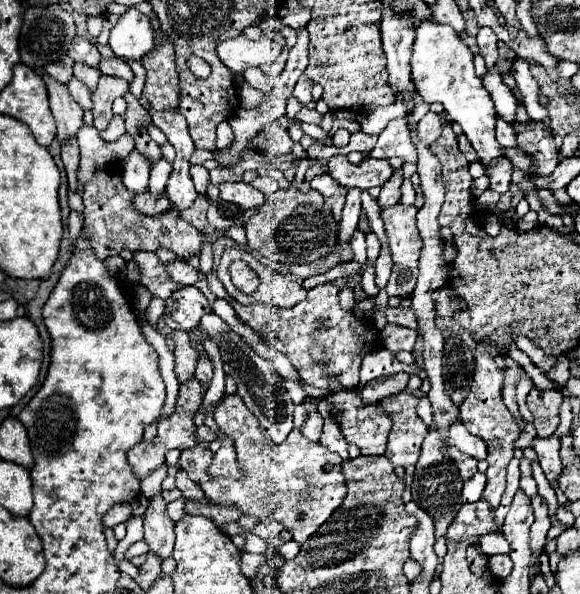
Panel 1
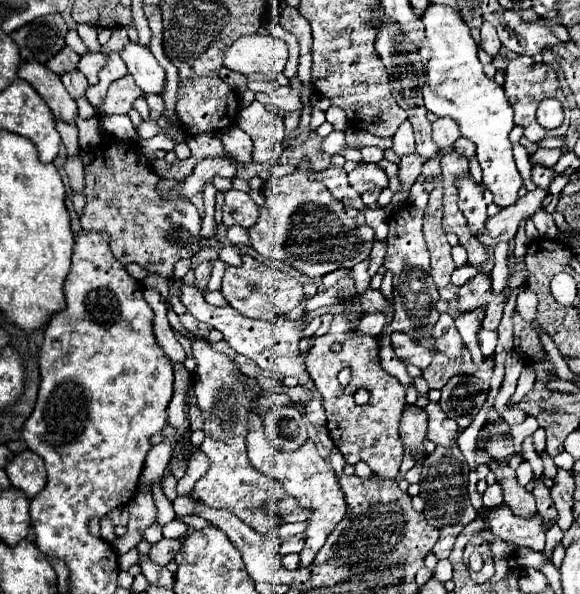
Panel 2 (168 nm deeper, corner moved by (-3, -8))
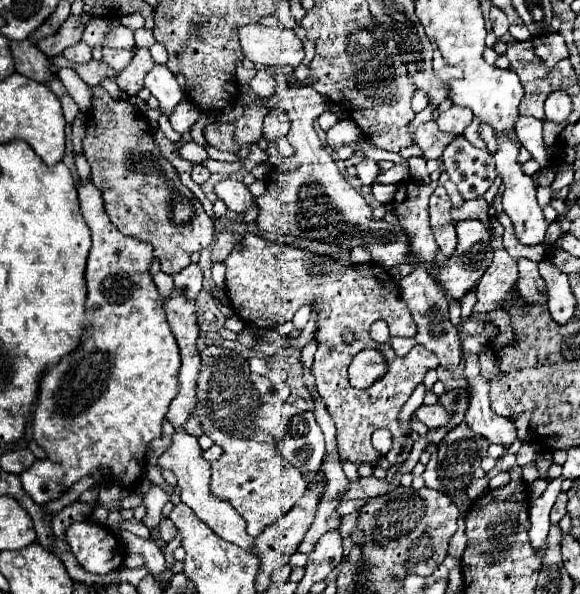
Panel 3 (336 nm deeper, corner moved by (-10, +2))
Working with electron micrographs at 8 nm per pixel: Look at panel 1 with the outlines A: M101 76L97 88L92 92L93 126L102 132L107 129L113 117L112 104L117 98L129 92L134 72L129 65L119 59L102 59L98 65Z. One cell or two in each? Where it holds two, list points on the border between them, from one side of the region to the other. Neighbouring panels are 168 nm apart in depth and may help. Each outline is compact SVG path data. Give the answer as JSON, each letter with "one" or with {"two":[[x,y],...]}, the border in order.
{"A":{"two":[[101,74],[114,75],[130,83]]}}

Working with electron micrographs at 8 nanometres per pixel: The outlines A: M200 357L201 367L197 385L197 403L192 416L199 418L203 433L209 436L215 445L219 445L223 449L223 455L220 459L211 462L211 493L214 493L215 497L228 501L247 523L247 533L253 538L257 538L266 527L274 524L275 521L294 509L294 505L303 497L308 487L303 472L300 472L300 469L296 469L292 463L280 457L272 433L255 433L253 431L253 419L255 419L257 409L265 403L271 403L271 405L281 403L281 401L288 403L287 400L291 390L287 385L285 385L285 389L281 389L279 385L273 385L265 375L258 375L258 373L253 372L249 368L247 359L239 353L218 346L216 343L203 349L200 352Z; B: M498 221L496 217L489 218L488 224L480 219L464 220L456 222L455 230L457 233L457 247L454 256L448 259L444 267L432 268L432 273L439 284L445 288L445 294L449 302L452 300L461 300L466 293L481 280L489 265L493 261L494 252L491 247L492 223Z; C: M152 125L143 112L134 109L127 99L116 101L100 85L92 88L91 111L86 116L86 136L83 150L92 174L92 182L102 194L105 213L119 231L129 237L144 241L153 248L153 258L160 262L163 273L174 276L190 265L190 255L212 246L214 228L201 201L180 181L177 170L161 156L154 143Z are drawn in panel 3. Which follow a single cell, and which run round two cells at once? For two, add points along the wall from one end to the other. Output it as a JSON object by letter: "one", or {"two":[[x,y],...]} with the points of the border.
{"A":"one","B":"one","C":"one"}

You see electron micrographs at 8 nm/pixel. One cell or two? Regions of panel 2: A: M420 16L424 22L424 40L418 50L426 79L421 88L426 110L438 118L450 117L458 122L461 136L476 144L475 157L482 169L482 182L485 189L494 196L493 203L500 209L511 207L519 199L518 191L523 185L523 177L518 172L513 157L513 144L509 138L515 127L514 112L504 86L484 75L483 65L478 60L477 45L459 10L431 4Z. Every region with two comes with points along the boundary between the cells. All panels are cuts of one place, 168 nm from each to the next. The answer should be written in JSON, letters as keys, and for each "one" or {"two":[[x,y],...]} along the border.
{"A":"one"}

